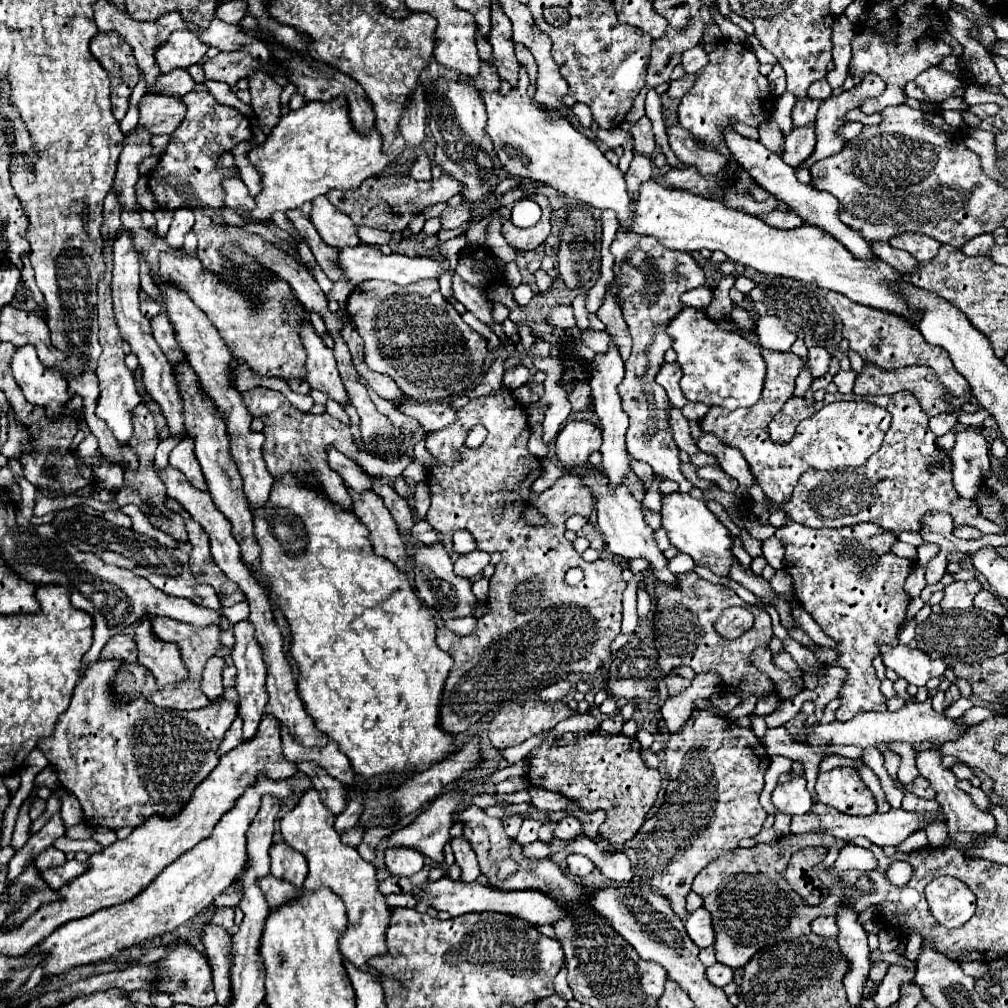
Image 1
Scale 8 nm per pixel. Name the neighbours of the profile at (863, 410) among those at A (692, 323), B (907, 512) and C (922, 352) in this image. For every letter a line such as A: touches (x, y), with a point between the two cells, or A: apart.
A: touches (760, 392)
B: touches (842, 466)
C: apart

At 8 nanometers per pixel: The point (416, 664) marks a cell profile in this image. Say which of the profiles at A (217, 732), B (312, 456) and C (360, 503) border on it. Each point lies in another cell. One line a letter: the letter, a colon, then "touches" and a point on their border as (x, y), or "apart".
A: apart
B: touches (315, 488)
C: touches (372, 544)

